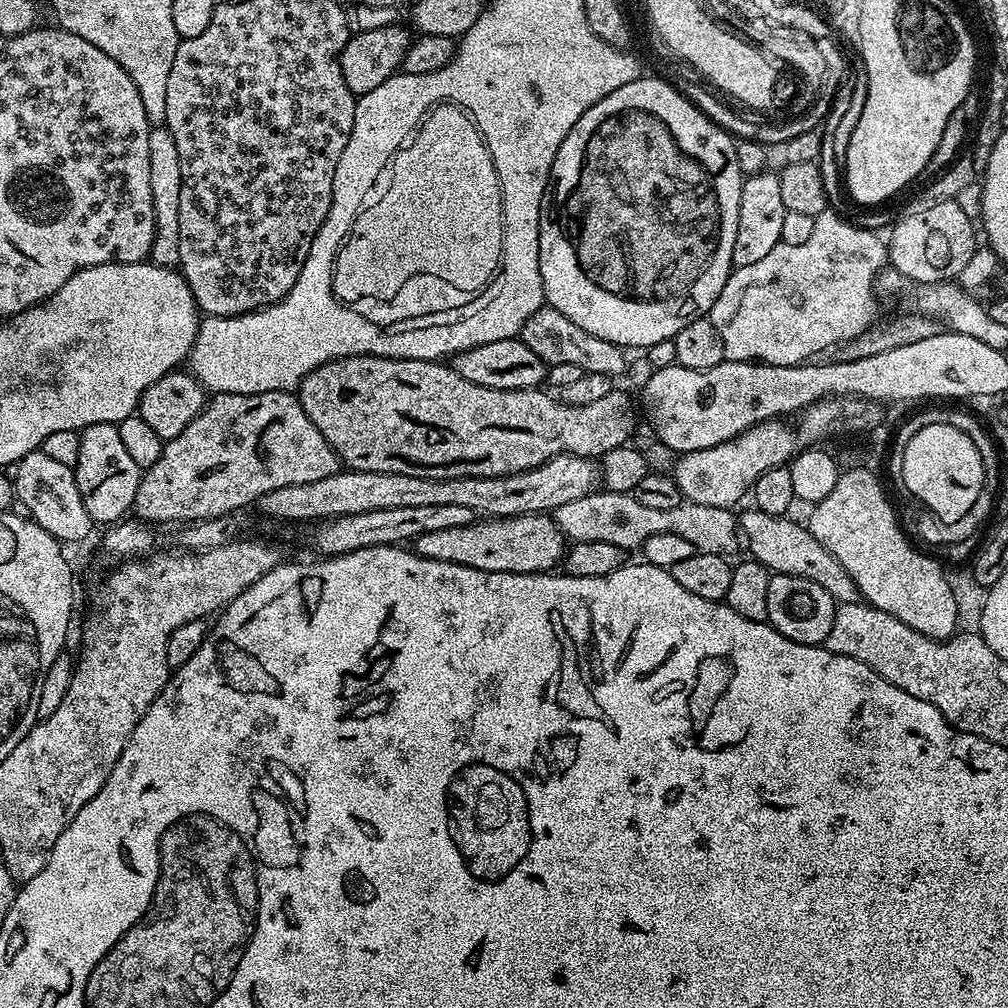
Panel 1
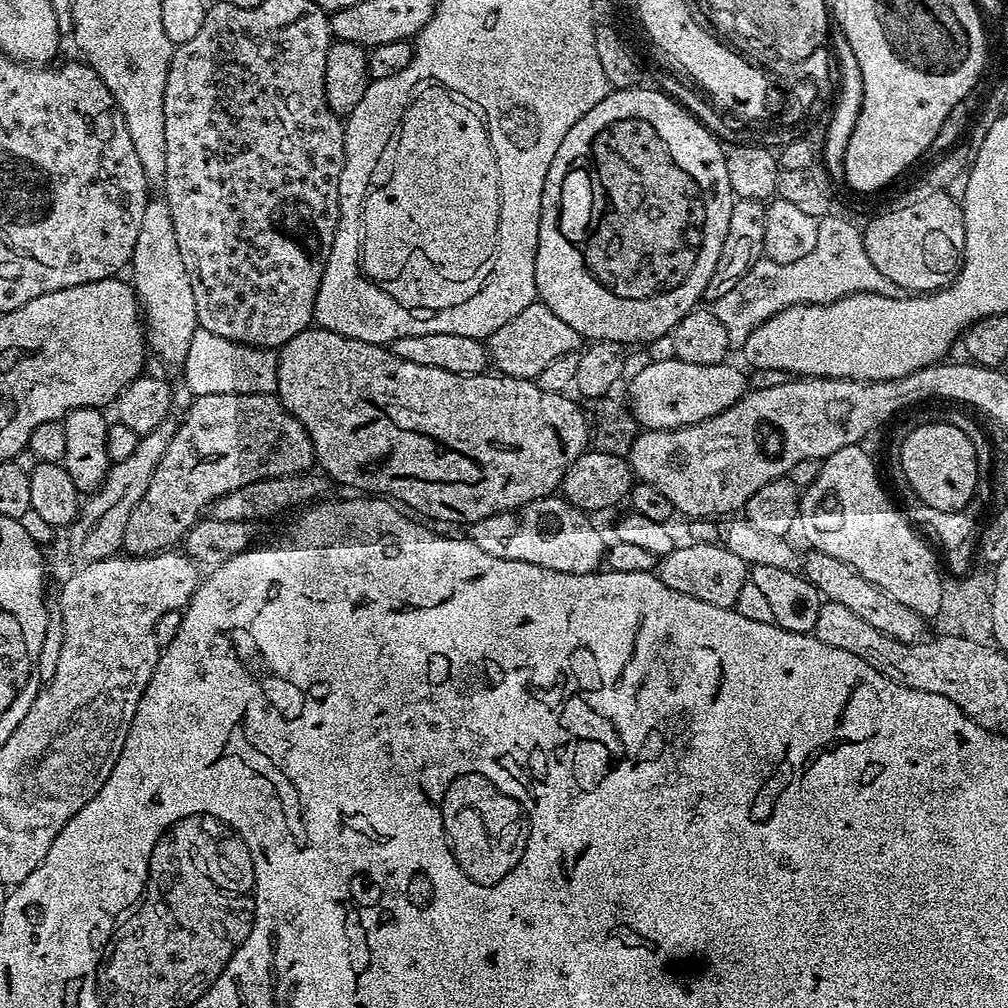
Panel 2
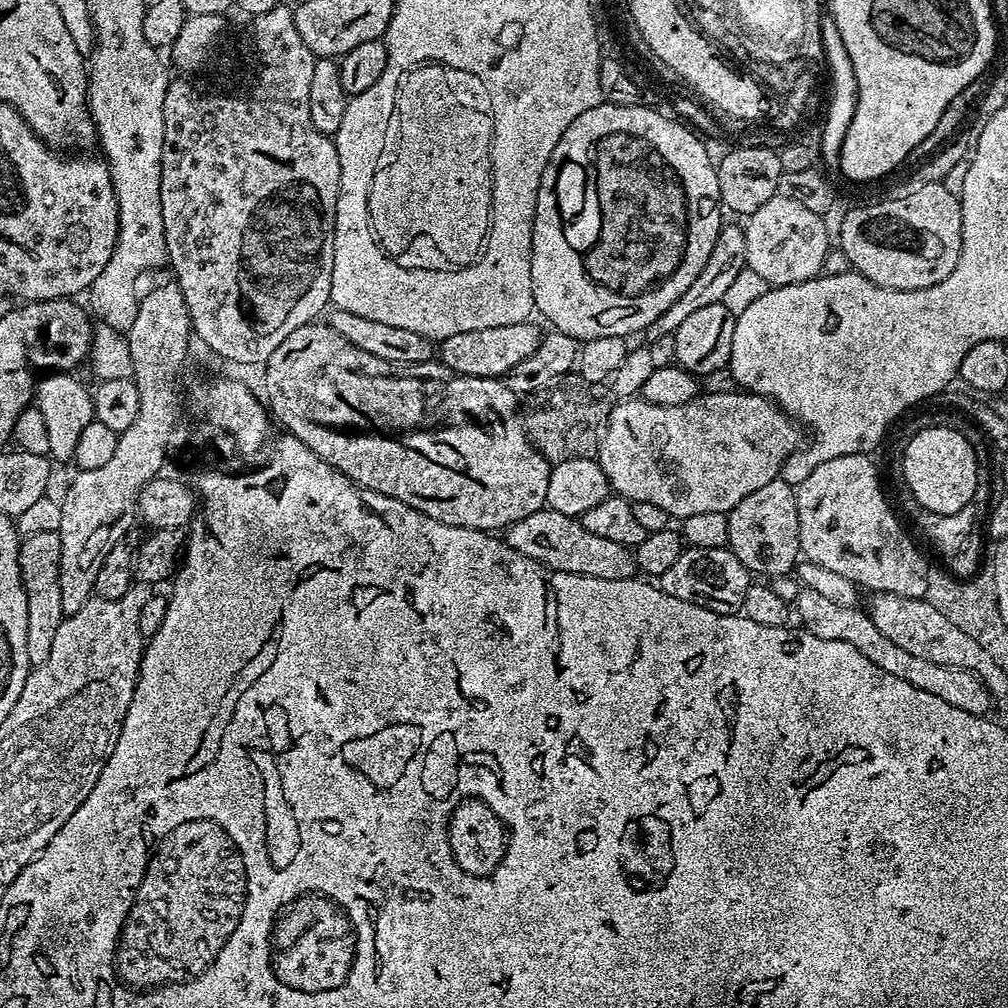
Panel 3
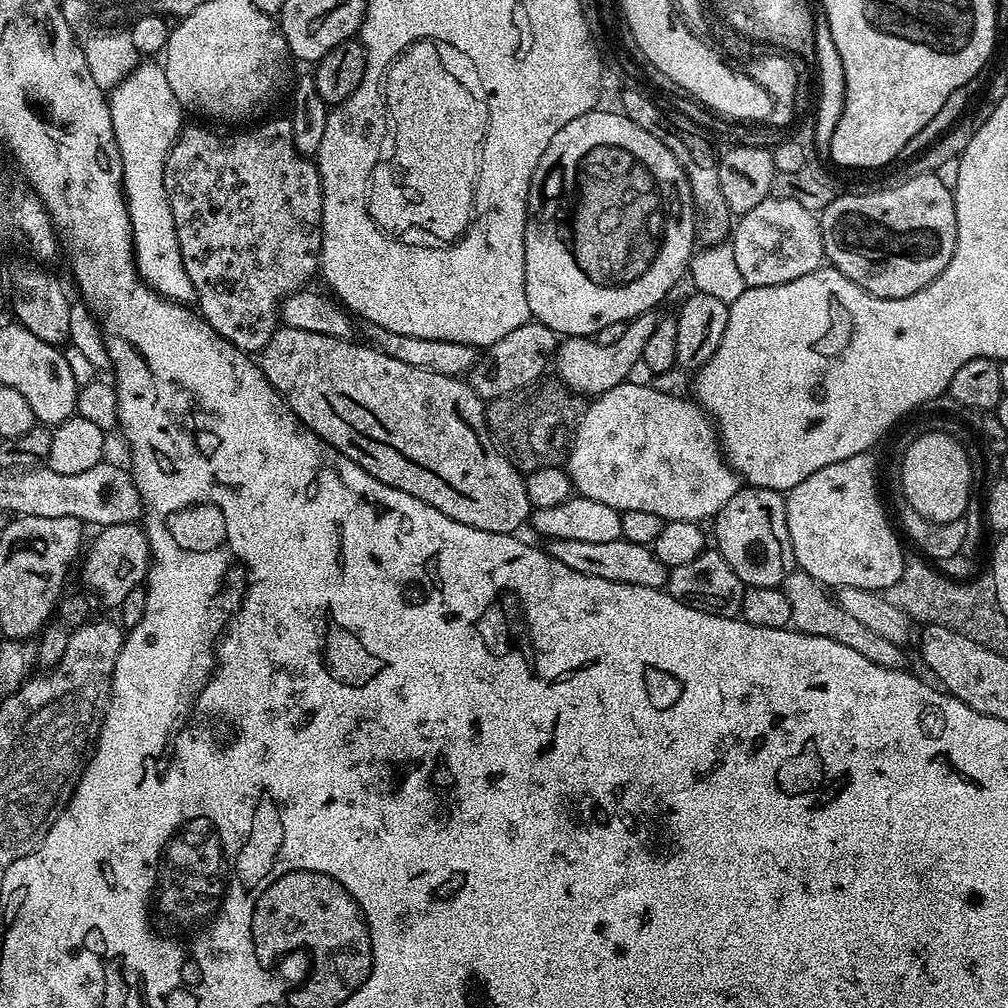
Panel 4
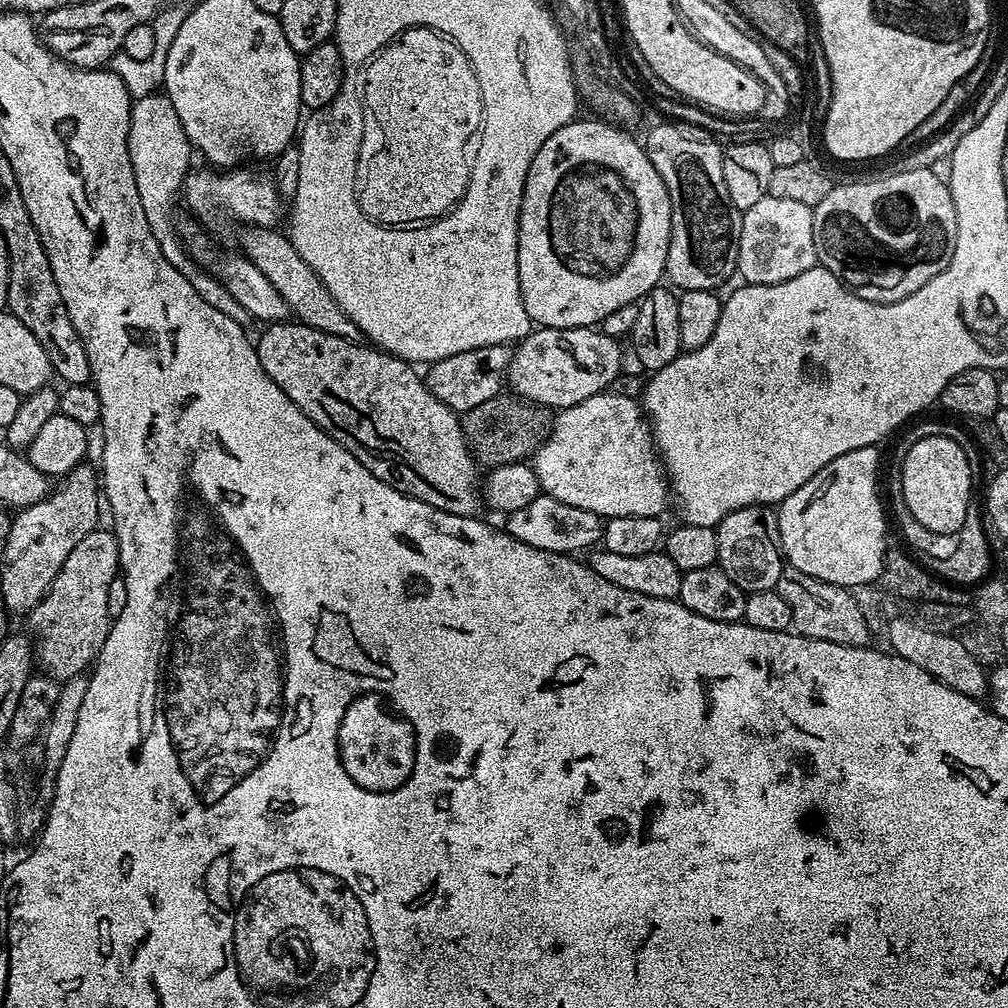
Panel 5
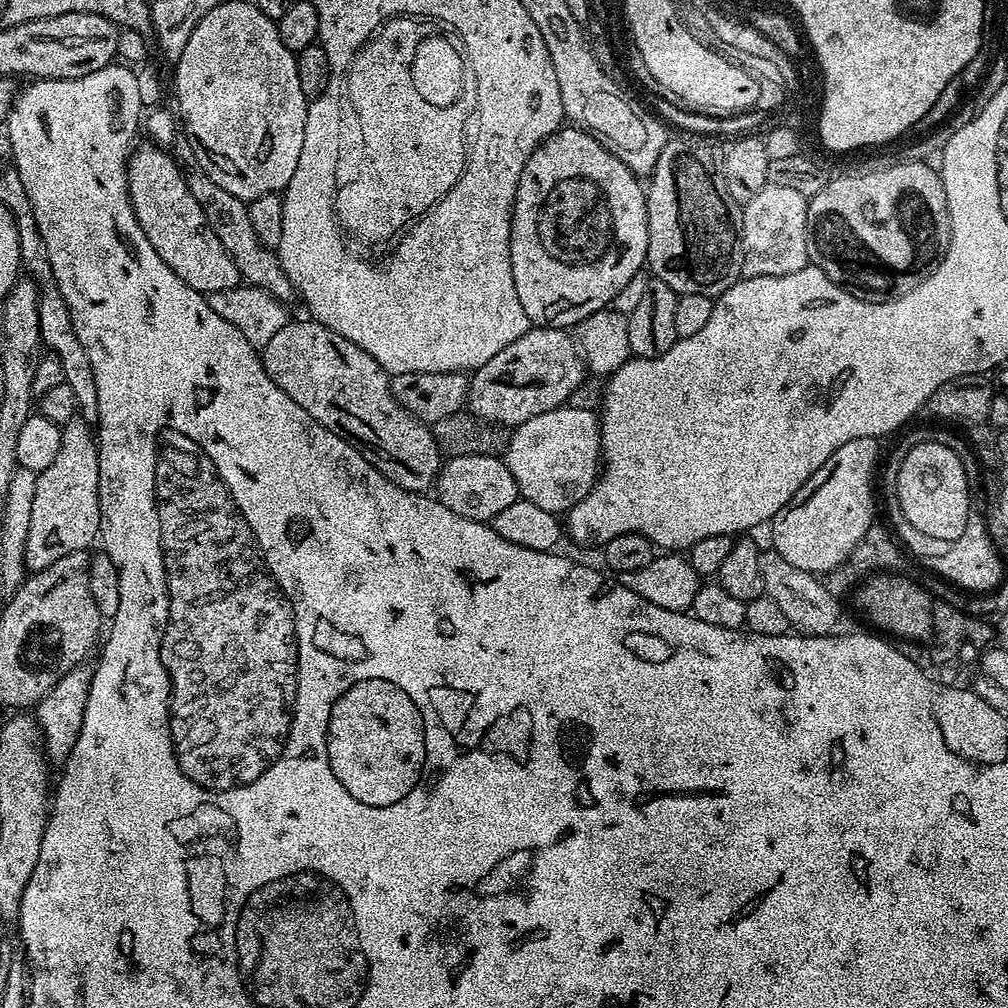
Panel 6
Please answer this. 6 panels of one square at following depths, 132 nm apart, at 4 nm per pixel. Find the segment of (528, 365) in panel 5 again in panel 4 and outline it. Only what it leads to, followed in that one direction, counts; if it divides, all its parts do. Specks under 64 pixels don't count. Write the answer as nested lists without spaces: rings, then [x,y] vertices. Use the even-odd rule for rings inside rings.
[[[655,311],[644,312],[636,319],[627,323],[628,329],[618,342],[600,344],[594,338],[583,336],[570,336],[559,341],[554,357],[555,375],[574,392],[579,392],[588,398],[602,395],[606,390],[627,381],[630,370],[639,360],[644,359],[646,342],[655,334],[661,317]]]

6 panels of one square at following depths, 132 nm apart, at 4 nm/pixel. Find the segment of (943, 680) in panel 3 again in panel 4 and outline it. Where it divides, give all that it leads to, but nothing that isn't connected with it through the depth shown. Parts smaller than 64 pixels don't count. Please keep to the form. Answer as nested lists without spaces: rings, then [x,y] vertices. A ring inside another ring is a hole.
[[[799,570],[789,571],[783,580],[782,587],[786,598],[790,598],[791,627],[795,631],[822,638],[834,638],[834,642],[842,642],[842,646],[850,646],[850,650],[870,658],[870,662],[875,662],[878,666],[899,669],[905,667],[905,649],[901,645],[881,638],[875,630],[862,626],[862,622],[857,622],[851,614],[846,614],[846,610],[842,610],[842,606],[836,604],[829,589],[814,578],[810,578],[810,574]]]

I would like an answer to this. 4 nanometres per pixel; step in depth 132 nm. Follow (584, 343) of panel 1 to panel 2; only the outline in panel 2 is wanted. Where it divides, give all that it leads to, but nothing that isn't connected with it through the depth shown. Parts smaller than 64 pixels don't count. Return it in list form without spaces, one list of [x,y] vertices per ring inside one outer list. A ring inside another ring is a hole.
[[[542,302],[526,306],[522,314],[514,314],[502,326],[498,326],[486,337],[486,347],[491,367],[499,375],[523,380],[535,380],[554,358],[562,358],[562,354],[576,352],[581,347],[582,338],[567,322],[562,322],[554,310],[550,310]]]

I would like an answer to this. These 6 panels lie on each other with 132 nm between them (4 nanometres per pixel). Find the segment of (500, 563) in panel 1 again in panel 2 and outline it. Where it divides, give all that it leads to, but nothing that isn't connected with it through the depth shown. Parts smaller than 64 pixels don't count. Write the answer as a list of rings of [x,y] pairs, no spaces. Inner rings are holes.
[[[563,495],[543,496],[540,500],[522,506],[518,511],[494,514],[470,526],[474,546],[494,554],[494,558],[510,558],[558,570],[562,574],[595,572],[606,560],[606,539],[591,524],[589,513],[564,499]]]

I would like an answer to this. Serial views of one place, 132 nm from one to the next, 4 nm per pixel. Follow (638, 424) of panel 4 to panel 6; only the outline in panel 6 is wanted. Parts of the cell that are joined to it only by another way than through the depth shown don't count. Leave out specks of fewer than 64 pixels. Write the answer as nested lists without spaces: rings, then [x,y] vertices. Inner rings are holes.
[[[565,406],[546,410],[546,414],[538,414],[526,422],[511,429],[506,440],[502,459],[507,464],[510,474],[514,474],[514,482],[518,482],[518,490],[523,499],[534,502],[534,506],[542,506],[542,510],[566,514],[586,494],[598,479],[602,468],[602,453],[600,451],[600,421],[597,413],[588,408],[572,408]]]

